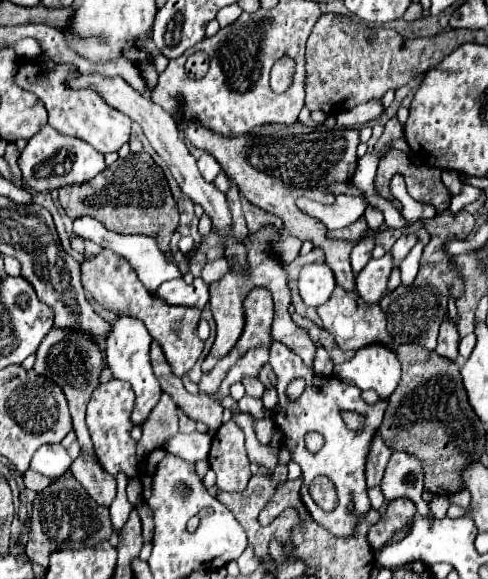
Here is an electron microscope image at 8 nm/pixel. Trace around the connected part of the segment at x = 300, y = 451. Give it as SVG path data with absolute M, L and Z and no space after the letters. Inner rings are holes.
M272 342L270 366L278 376L278 406L272 410L274 412L274 424L278 424L278 428L282 430L284 444L292 450L292 460L298 462L302 468L302 474L304 474L304 484L302 484L302 492L300 492L302 500L304 500L310 516L320 526L324 526L328 532L332 532L338 538L352 536L358 528L360 518L364 518L368 514L368 510L372 508L370 498L368 498L368 486L366 486L366 456L370 452L370 440L374 438L374 434L378 432L378 428L382 424L382 416L384 416L388 400L378 400L376 404L366 404L360 396L362 394L360 388L356 388L354 384L342 384L334 376L330 376L330 378L316 376L314 370L306 366L296 352L290 352L290 348L286 348L286 344ZM296 378L306 380L306 390L304 390L300 400L292 402L292 400L288 400L286 388ZM342 410L356 410L356 412L364 414L366 426L360 432L348 430L344 426L342 416L340 416ZM312 430L320 432L326 438L324 448L316 454L312 454L304 444L304 436ZM316 476L328 476L336 486L338 506L332 512L324 512L322 508L318 508L316 502L312 500L310 492L308 492L308 488ZM352 494L354 494L354 504L350 510Z

